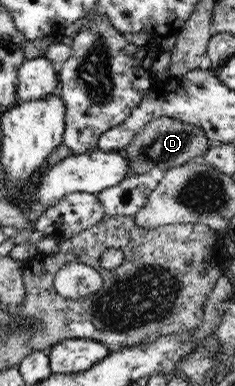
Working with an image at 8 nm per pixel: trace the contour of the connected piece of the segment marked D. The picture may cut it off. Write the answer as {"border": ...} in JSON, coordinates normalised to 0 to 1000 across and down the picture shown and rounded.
{"border":[[[711,301],[664,303],[626,316],[553,373],[511,386],[506,394],[545,407],[553,451],[630,448],[651,430],[702,443],[723,433],[774,430],[804,415],[864,404],[894,383],[885,360],[881,339],[868,339],[860,329]]]}

